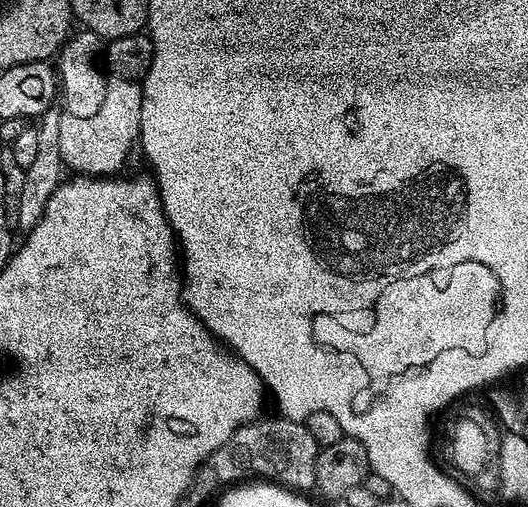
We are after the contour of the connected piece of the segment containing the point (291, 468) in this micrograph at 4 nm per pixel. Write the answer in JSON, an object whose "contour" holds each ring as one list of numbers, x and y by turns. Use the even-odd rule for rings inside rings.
{"contour":[[284,415,276,416,241,425,221,449,213,452,203,465,203,477,205,473,211,488,221,491,250,479,273,482,294,491,312,490,316,486,319,446,315,435,311,435,302,422,291,421]]}

